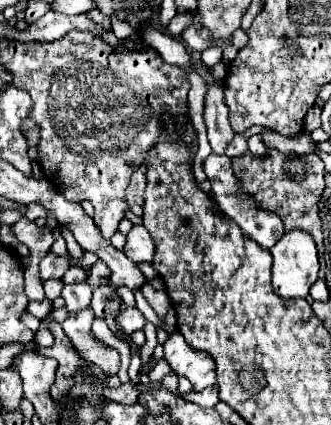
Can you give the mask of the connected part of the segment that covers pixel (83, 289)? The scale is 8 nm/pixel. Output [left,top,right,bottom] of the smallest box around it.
[62,281,92,313]

